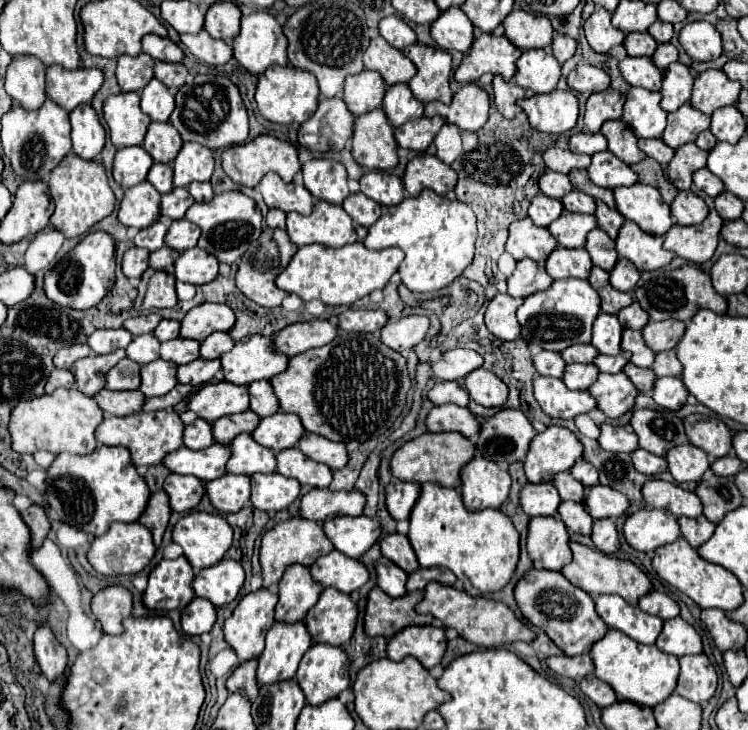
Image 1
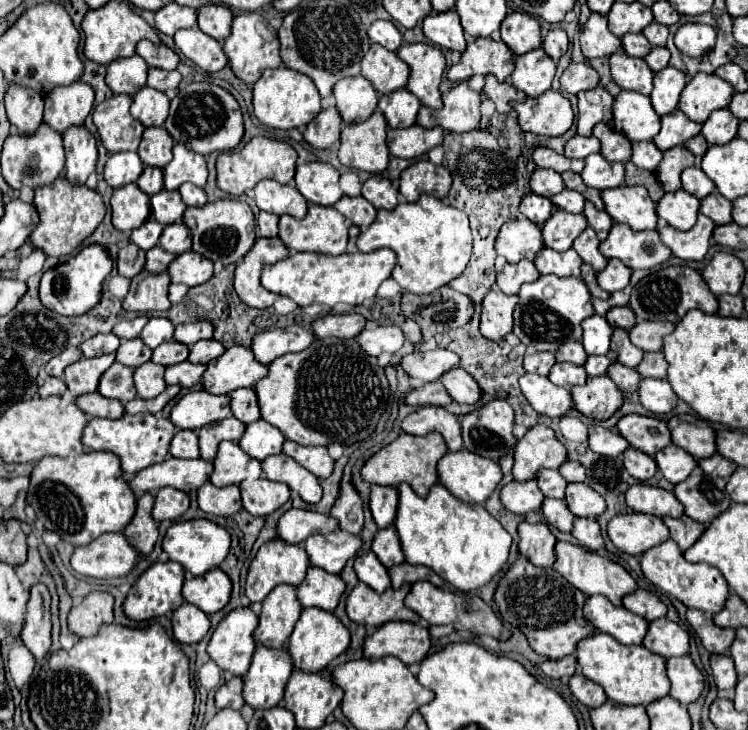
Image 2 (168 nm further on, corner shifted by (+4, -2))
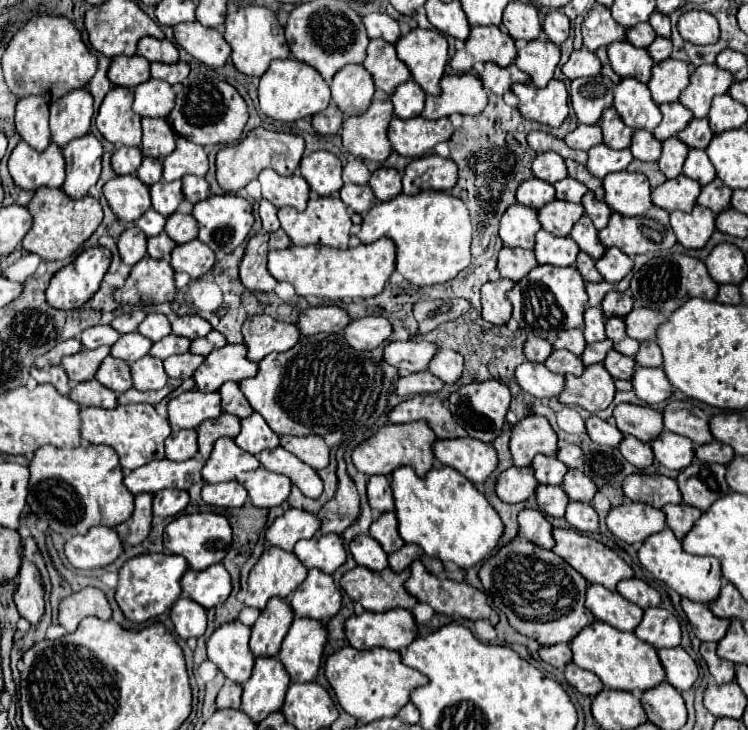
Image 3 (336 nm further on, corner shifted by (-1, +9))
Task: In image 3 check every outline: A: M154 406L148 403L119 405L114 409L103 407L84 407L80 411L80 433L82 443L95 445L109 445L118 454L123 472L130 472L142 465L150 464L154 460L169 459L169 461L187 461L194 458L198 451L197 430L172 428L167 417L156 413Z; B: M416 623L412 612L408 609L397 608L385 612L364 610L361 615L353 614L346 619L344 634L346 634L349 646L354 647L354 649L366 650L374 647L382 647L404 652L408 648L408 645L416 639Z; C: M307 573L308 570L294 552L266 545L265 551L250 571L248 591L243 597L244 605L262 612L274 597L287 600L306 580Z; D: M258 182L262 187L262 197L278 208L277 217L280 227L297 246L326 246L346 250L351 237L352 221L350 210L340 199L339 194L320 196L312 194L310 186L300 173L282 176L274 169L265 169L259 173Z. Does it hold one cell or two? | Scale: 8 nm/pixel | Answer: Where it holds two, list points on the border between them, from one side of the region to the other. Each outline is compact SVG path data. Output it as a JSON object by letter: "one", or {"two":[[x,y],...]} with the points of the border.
{"A":{"two":[[173,428],[164,440],[163,453],[165,457]]},"B":"one","C":"one","D":{"two":[[312,194],[308,198],[303,210],[300,211],[287,205],[278,208]]}}

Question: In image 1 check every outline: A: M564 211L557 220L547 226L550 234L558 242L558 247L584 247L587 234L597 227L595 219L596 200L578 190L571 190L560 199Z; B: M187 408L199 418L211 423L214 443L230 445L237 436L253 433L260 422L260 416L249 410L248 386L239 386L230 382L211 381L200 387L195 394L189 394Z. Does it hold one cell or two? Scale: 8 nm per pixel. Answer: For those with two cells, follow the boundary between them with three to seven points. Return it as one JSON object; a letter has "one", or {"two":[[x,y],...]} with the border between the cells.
{"A":{"two":[[564,211],[579,212],[594,215]]},"B":{"two":[[247,409],[223,415],[212,423]]}}

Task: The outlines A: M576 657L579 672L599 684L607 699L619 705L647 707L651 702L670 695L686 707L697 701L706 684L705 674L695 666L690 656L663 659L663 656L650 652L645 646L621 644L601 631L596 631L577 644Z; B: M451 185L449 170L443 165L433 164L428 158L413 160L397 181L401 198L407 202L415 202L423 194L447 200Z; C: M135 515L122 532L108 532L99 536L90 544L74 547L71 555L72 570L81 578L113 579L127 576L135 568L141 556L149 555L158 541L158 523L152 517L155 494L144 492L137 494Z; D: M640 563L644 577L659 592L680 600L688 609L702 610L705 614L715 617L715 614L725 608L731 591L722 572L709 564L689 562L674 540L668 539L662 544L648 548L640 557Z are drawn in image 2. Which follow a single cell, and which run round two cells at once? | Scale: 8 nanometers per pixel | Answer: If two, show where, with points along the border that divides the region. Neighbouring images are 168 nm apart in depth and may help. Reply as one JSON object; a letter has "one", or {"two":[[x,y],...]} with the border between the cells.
{"A":{"two":[[666,659],[665,674],[669,680],[669,694]]},"B":"one","C":{"two":[[122,532],[124,537],[141,555]]},"D":"one"}

